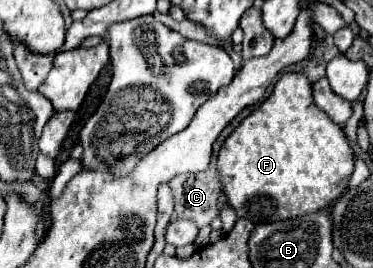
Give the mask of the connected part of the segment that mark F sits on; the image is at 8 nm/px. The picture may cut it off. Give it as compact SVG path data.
M283 73L273 93L225 139L217 157L217 173L227 203L235 209L237 217L247 217L253 223L273 223L323 209L337 201L347 189L353 163L353 151L343 129L333 123L325 111L315 107L307 77L303 73Z

